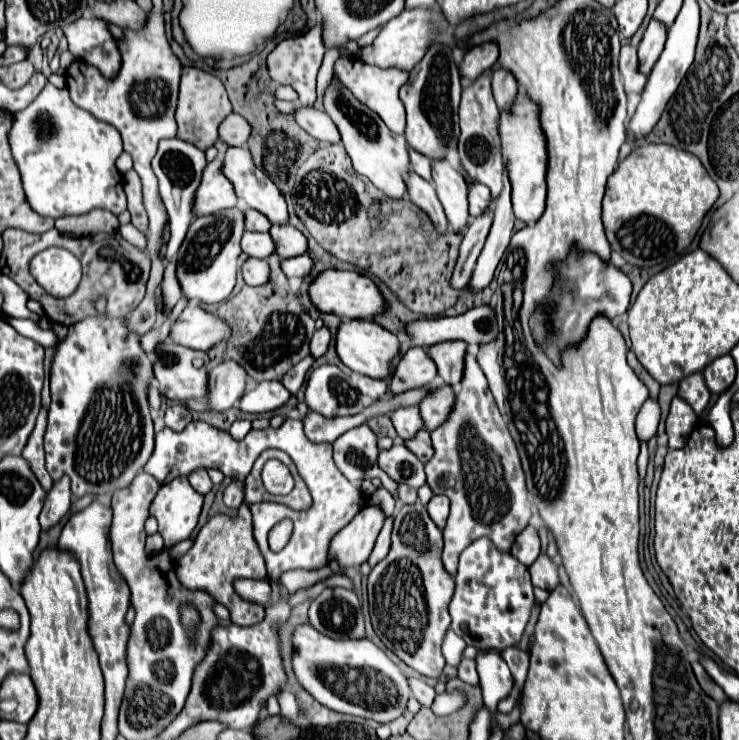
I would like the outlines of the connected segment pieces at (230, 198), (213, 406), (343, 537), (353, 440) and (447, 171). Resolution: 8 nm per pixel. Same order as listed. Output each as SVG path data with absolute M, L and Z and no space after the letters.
M212 160L204 174L202 182L194 194L194 218L216 214L218 210L234 208L236 206L236 194L232 184L222 176L222 160Z
M224 360L218 366L210 368L206 394L210 410L224 412L232 408L242 398L244 388L246 388L246 370L238 362Z
M368 504L364 510L356 514L354 520L348 522L332 540L328 560L336 558L342 568L364 564L374 548L376 536L384 524L386 516L382 508Z
M366 424L348 430L334 442L334 462L352 484L360 484L364 478L380 478L384 488L396 498L398 484L390 480L388 474L382 472L376 464L376 440L376 434Z
M434 160L432 162L432 176L436 194L446 210L450 228L458 234L464 232L470 224L468 214L468 184L462 174L458 174L448 160Z

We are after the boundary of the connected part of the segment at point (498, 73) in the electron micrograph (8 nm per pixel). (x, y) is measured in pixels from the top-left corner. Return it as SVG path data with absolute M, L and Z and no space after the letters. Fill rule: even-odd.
M496 68L492 72L492 92L494 92L496 104L500 110L504 110L512 104L516 90L518 90L518 82L516 82L514 74L510 74L504 68Z

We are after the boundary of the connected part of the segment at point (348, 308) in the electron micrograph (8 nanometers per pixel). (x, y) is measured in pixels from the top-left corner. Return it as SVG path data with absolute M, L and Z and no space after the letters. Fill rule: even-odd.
M330 268L330 270L320 272L308 286L308 296L310 296L310 302L314 308L318 308L320 312L336 314L340 320L354 320L354 318L370 320L384 310L384 298L380 294L380 290L376 288L376 284L370 278L366 278L354 270L346 272L346 270Z

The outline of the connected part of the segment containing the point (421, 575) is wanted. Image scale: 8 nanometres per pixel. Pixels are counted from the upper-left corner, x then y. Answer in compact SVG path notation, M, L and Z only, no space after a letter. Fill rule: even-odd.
M420 502L402 506L394 518L392 548L368 576L374 632L402 662L430 678L440 678L444 668L440 646L446 630L450 628L448 604L454 594L454 578L442 566L440 554L442 530L430 520L426 506Z

